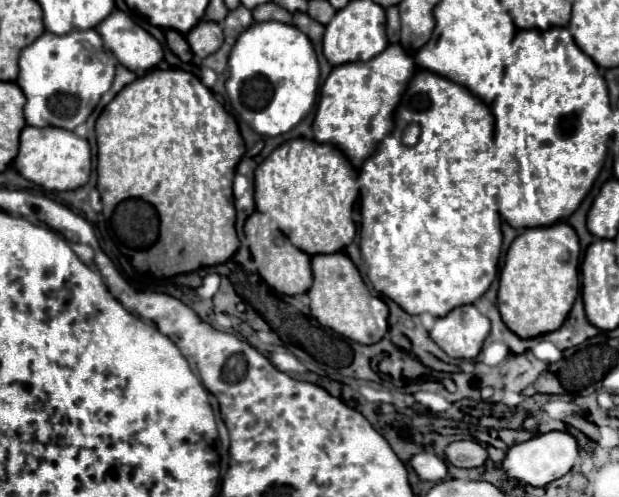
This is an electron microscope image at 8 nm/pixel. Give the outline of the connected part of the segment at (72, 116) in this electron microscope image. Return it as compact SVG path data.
M73 30L65 36L45 32L33 44L23 48L19 56L17 86L27 98L27 124L37 128L55 126L75 130L89 118L101 96L111 88L115 66L117 58L103 48L97 30Z

